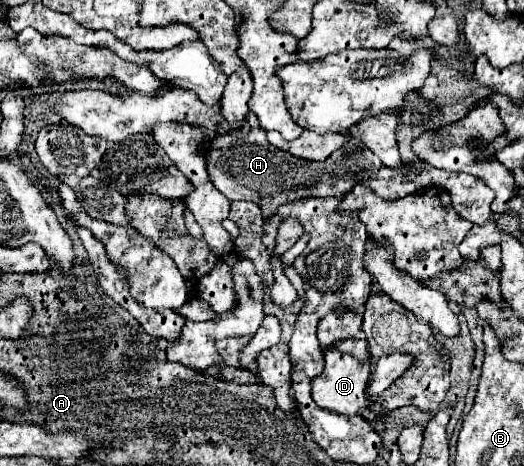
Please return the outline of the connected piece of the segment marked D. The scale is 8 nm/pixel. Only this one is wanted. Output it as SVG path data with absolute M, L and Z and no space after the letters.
M327 351L323 371L311 381L313 401L327 411L335 411L349 417L359 415L369 405L365 397L367 375L369 375L369 367L365 367L363 363L357 363L357 359L349 359L349 355L337 355L337 351Z

